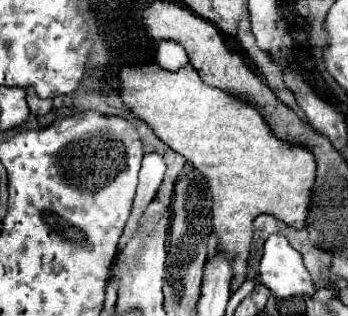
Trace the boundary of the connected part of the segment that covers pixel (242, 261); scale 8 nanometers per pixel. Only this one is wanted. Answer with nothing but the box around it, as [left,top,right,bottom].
[121,64,315,292]

